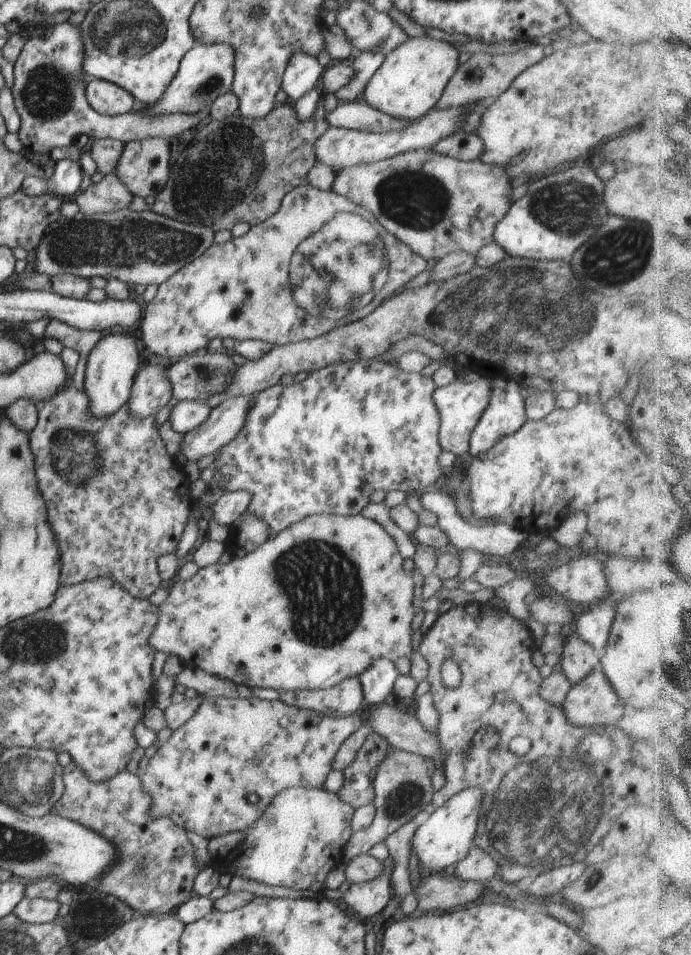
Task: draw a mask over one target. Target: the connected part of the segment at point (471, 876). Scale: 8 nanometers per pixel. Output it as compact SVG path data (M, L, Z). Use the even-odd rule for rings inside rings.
M472 846L468 856L458 861L454 874L465 881L487 882L492 880L498 868L496 859L492 858L490 853L480 850L480 847Z

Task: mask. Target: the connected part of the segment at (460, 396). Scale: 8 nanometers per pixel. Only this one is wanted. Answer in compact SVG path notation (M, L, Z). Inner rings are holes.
M482 376L477 382L454 380L448 386L435 387L433 401L439 412L439 441L442 451L452 452L458 458L464 452L469 452L469 438L489 405L491 388L486 376Z

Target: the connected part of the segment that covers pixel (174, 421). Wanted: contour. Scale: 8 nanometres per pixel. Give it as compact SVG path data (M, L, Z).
M180 401L172 410L169 421L176 432L185 435L200 426L210 416L212 409L208 403Z

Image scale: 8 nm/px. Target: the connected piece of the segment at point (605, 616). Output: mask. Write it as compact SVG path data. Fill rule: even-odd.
M602 599L586 607L584 612L576 617L573 631L586 643L602 654L607 645L611 626L615 617L618 602Z

